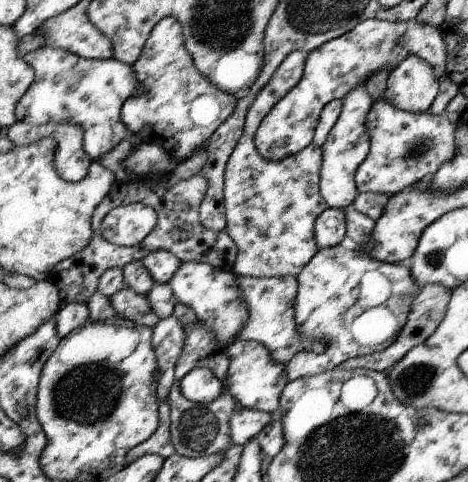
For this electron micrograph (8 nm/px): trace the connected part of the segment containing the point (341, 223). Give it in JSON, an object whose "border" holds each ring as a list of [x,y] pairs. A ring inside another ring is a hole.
{"border":[[[328,208],[316,221],[316,240],[319,249],[340,245],[345,237],[346,216],[343,208]]]}

